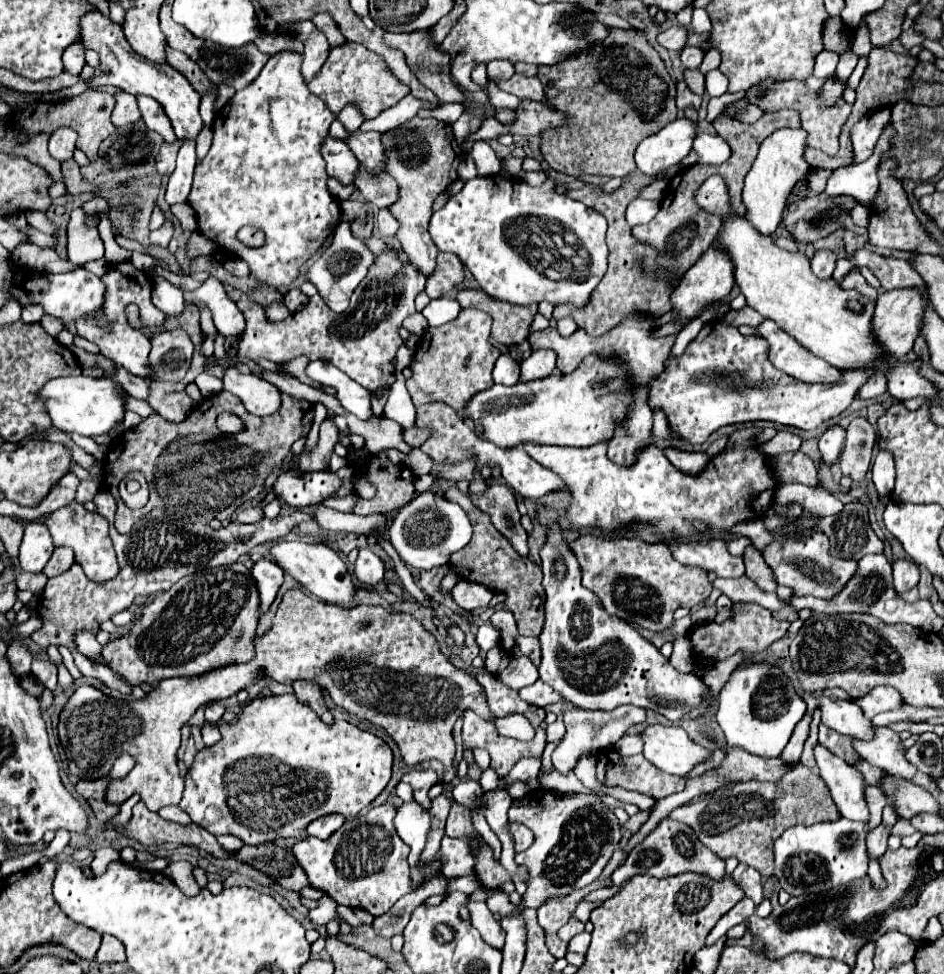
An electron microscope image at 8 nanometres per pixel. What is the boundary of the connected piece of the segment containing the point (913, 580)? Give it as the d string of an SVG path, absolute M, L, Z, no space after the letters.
M905 559L893 563L893 587L899 595L913 589L917 583L919 583L919 569L915 563Z

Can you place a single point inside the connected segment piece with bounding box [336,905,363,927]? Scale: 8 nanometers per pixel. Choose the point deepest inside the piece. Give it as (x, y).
(346, 913)

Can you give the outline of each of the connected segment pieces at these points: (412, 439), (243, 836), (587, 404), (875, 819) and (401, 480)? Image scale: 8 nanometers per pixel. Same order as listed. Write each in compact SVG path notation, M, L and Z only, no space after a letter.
M413 427L413 429L409 429L409 431L405 431L403 435L405 435L405 441L407 441L411 447L419 447L419 445L427 439L427 435L425 435L423 431L415 429L415 427Z
M295 693L255 699L243 709L237 723L221 721L219 731L221 739L195 755L185 777L179 809L209 833L217 837L235 835L245 845L305 837L307 825L329 813L341 813L345 817L359 815L391 779L393 753L383 739L341 719L335 719L331 725L323 723L307 703L295 697Z
M589 355L571 375L549 375L513 387L493 385L471 397L463 413L473 425L483 427L485 441L503 449L513 449L523 443L587 447L613 437L615 423L625 417L627 403L631 401L623 389L627 389L623 367L615 361L611 363Z
M865 787L865 799L867 799L867 807L869 807L867 829L873 831L877 825L881 825L881 811L887 805L887 799L879 787Z
M385 453L371 455L369 459L363 461L363 465L357 463L357 461L353 461L353 465L347 463L345 467L341 467L341 469L337 471L339 479L343 479L343 485L339 487L339 493L335 493L335 497L355 495L355 493L357 493L357 481L367 481L367 483L371 483L371 485L377 489L377 493L375 493L373 499L363 499L363 497L359 497L357 503L355 503L355 507L353 507L353 513L357 513L357 515L371 515L371 513L393 513L393 511L399 511L403 505L407 505L407 503L415 497L413 475L411 475L411 473L405 475L403 471L405 471L405 469L403 469L401 465L393 465L393 463L387 459Z

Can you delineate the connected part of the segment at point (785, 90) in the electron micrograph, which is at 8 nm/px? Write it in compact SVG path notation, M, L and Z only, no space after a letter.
M771 79L751 87L745 95L753 105L761 107L763 111L769 111L769 107L775 109L795 109L801 115L801 127L809 133L807 145L815 147L827 155L837 155L839 151L839 129L841 129L841 121L845 121L851 113L851 105L845 103L843 99L839 99L835 103L835 107L825 107L819 99L815 91L807 91L803 81L781 81L781 83L773 83Z

